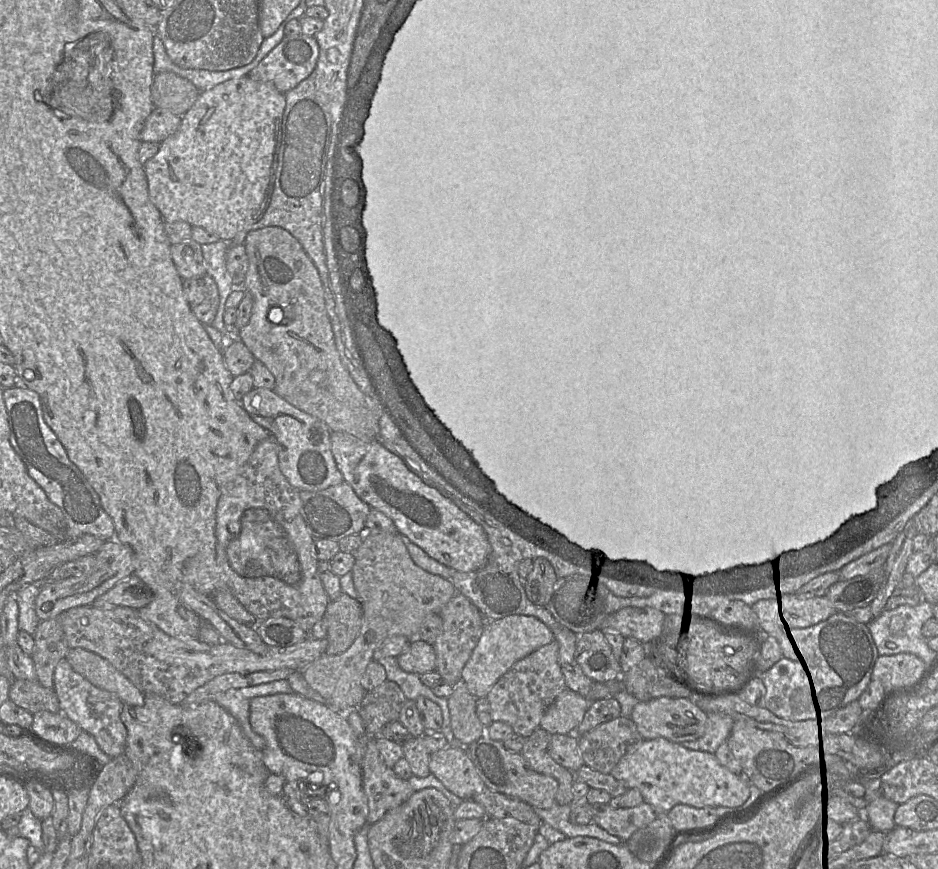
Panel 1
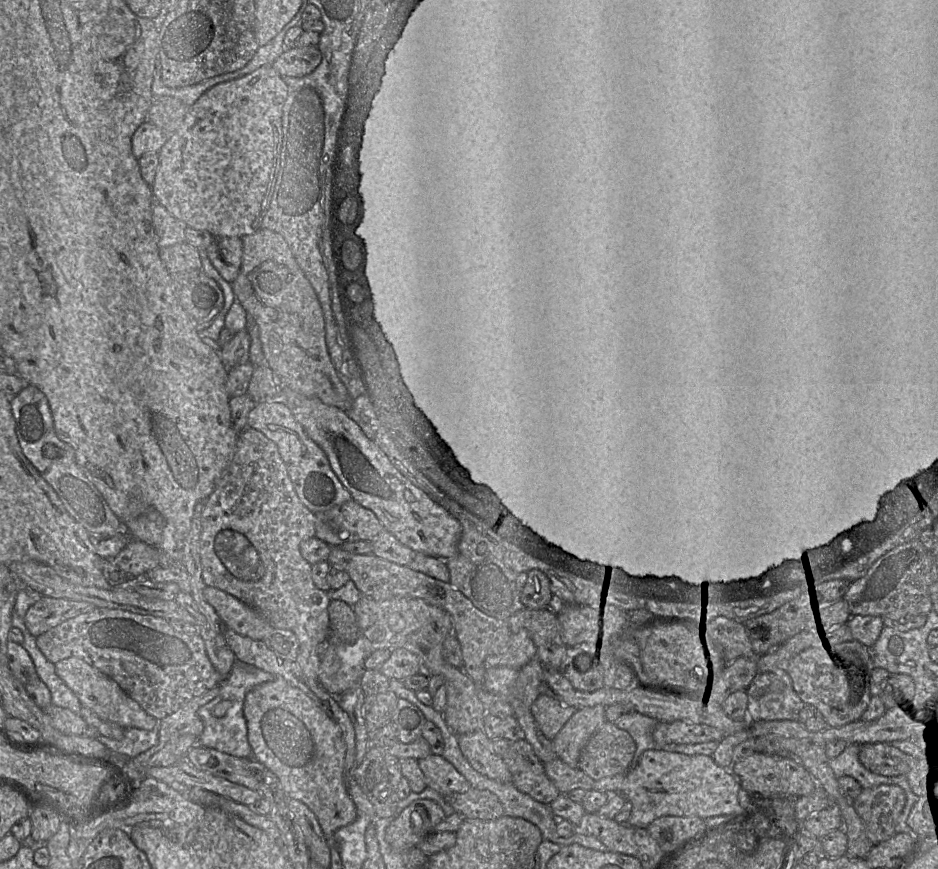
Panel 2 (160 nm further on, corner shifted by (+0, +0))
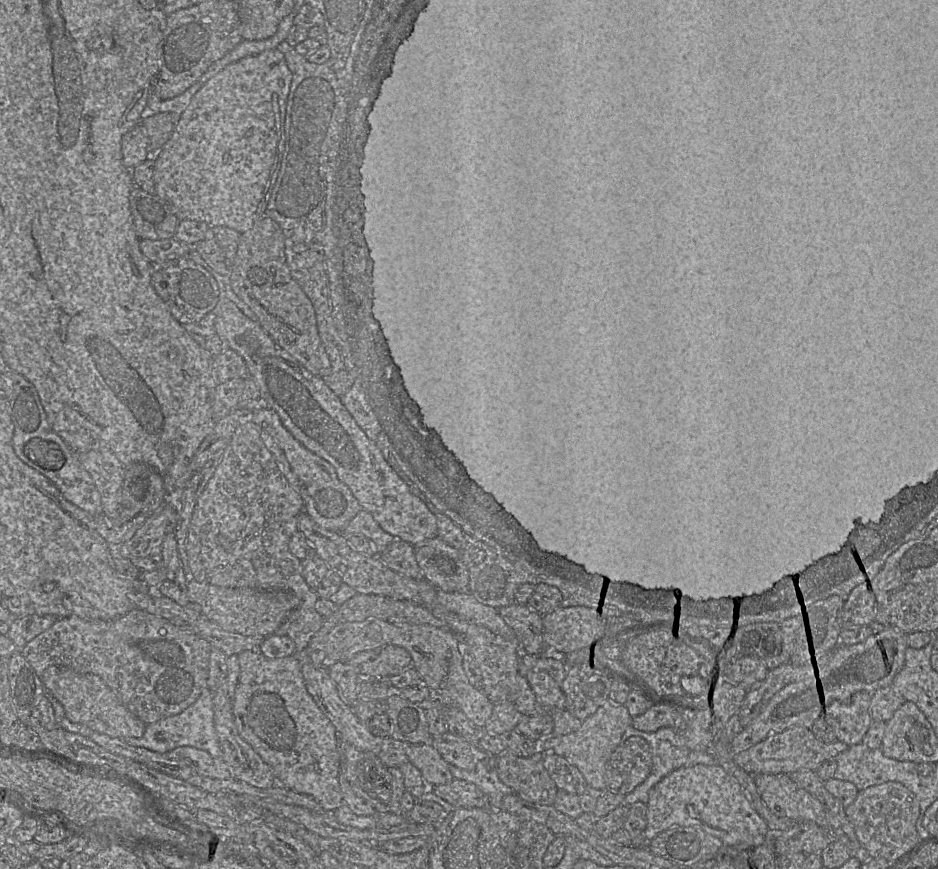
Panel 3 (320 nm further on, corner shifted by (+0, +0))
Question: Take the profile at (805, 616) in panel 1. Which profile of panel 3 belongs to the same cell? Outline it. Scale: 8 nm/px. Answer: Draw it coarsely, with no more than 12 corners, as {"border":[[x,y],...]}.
{"border":[[856,586],[844,601],[840,630],[872,625],[876,598]]}

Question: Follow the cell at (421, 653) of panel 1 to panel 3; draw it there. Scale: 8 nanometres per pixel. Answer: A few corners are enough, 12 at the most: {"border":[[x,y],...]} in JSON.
{"border":[[385,646],[359,666],[361,677],[390,678],[413,667],[409,651]]}

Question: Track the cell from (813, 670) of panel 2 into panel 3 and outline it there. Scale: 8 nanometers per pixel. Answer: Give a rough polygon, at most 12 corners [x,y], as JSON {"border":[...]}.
{"border":[[858,692],[823,716],[838,741],[862,742],[871,693]]}

